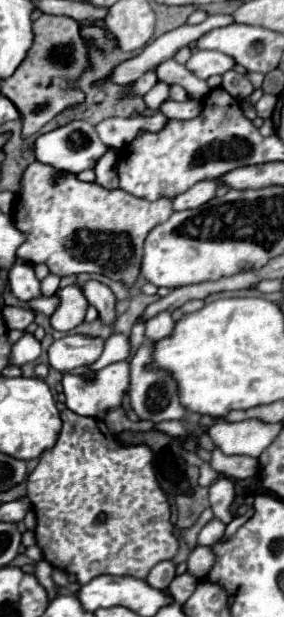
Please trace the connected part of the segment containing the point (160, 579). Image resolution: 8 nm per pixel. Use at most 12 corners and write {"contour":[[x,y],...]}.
{"contour":[[162,561],[146,581],[156,589],[168,589],[176,577],[176,565]]}

